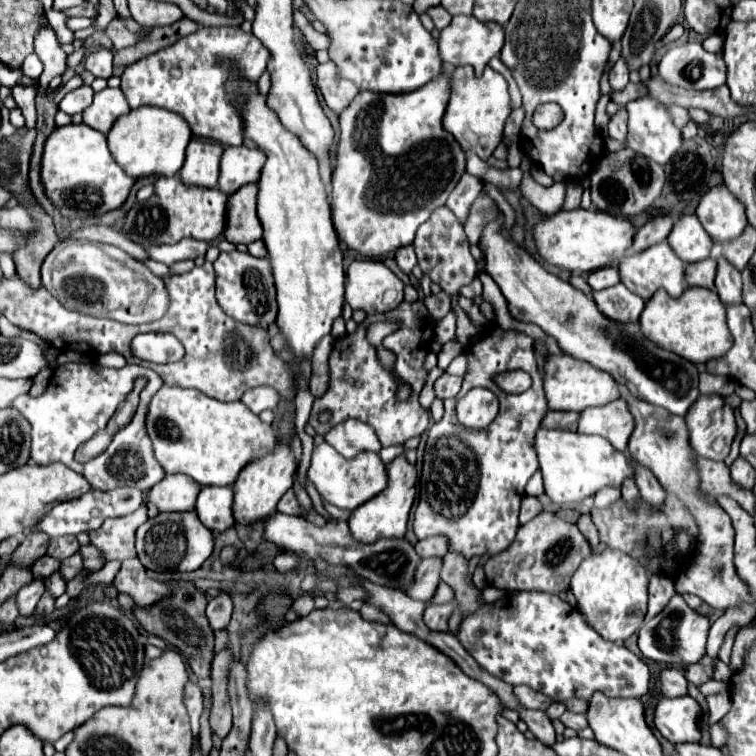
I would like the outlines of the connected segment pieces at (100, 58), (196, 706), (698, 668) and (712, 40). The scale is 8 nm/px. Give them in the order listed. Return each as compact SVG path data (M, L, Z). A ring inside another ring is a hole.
M99 49L99 51L89 53L85 57L83 65L85 65L85 71L93 73L95 77L101 77L101 79L111 77L111 53L107 49Z
M195 683L185 685L185 707L191 717L193 735L199 735L199 715L203 711L203 693L201 693L199 685L195 685Z
M703 657L699 663L689 665L685 669L685 677L693 685L701 685L701 683L709 681L711 679L711 673L713 673L713 659L711 657Z
M715 33L715 35L707 37L707 39L703 41L703 47L705 47L707 51L721 53L721 49L723 49L723 35L721 35L721 33Z

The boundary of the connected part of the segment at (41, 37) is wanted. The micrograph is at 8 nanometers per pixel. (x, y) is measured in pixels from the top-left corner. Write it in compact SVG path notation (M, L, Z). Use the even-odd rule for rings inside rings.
M45 23L39 33L35 35L35 53L39 55L39 59L43 61L45 65L45 71L41 73L39 77L40 89L43 91L49 85L49 81L55 77L55 75L61 75L65 71L65 59L67 55L59 49L59 43L57 43L57 37L51 29L49 23Z

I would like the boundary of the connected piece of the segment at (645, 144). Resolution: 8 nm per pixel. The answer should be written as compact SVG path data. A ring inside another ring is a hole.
M643 97L637 101L627 103L627 113L629 113L629 135L627 135L627 145L629 149L657 161L659 165L665 165L681 147L681 131L673 125L667 109L663 103L655 103L651 97Z

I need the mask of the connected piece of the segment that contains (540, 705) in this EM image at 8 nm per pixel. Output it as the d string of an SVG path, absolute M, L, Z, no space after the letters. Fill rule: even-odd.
M517 685L517 687L513 687L513 693L515 693L515 697L519 699L519 703L521 703L525 709L547 709L547 707L553 703L551 697L539 693L539 691L533 691L533 689L527 687L527 685Z

